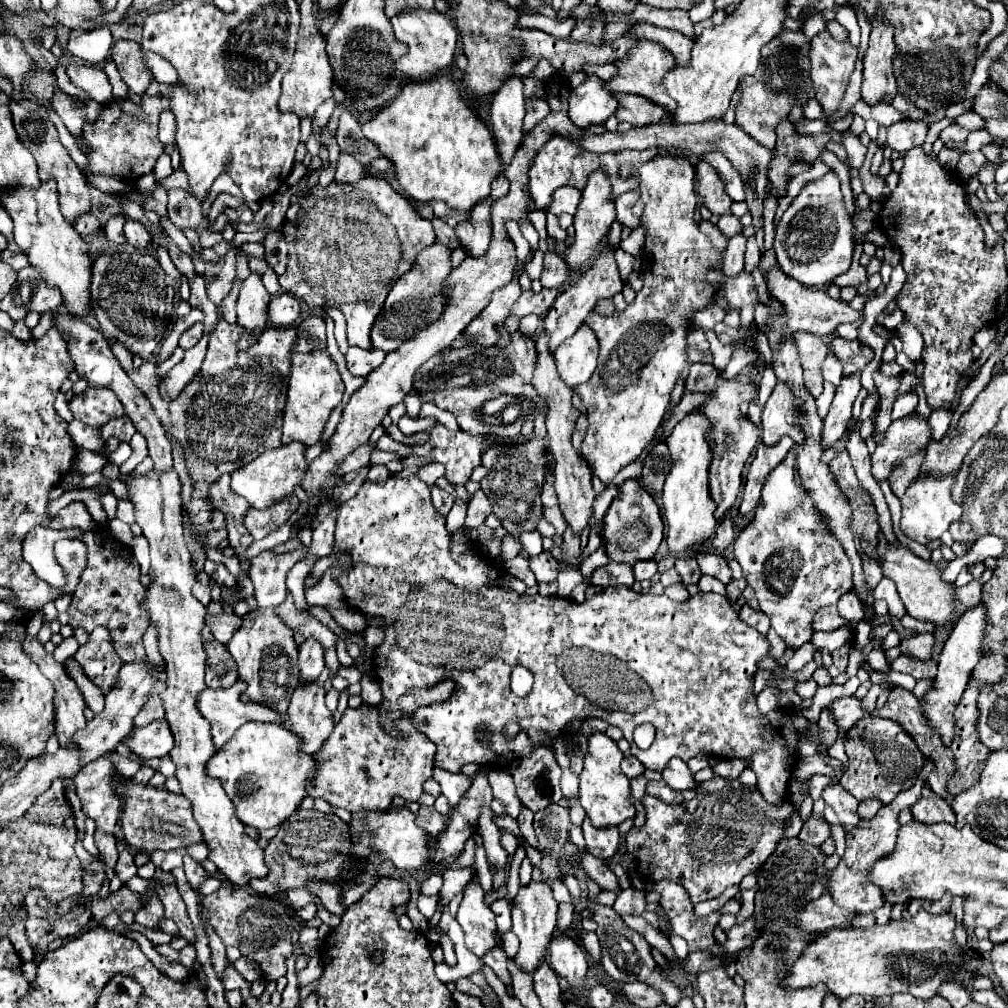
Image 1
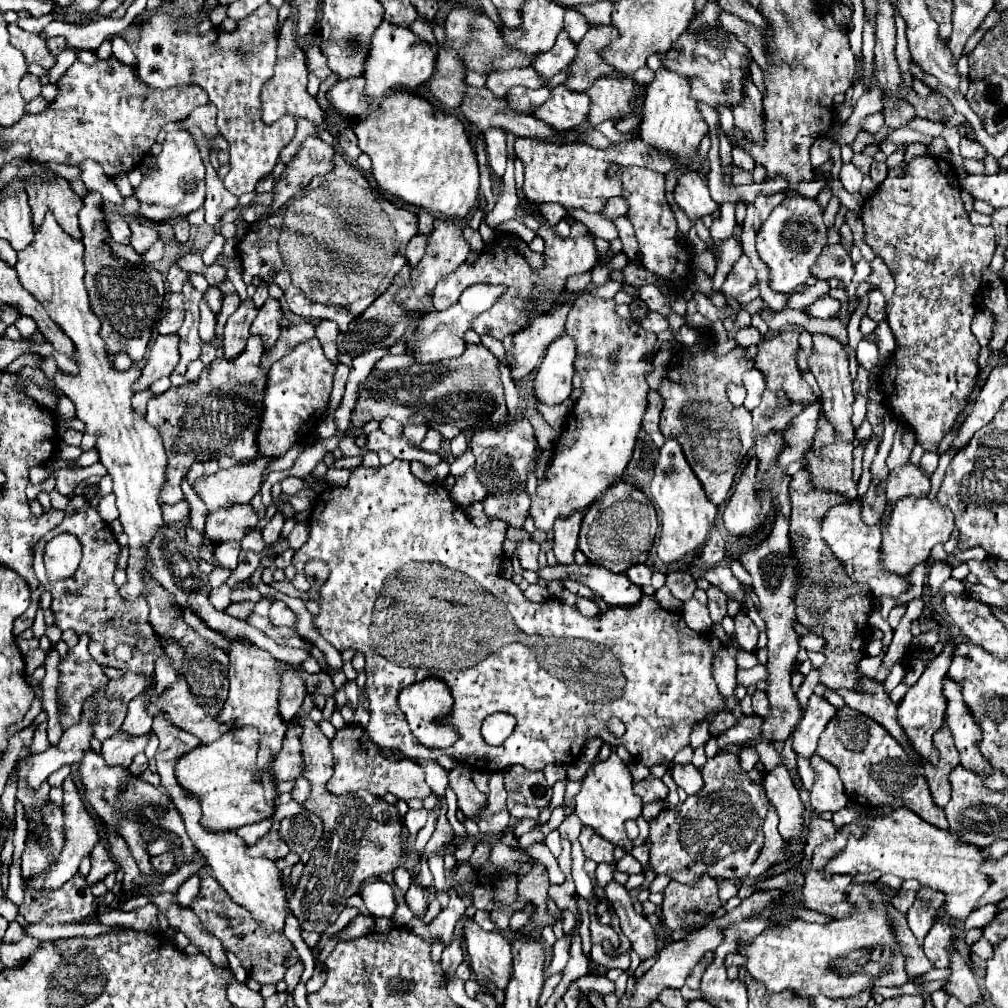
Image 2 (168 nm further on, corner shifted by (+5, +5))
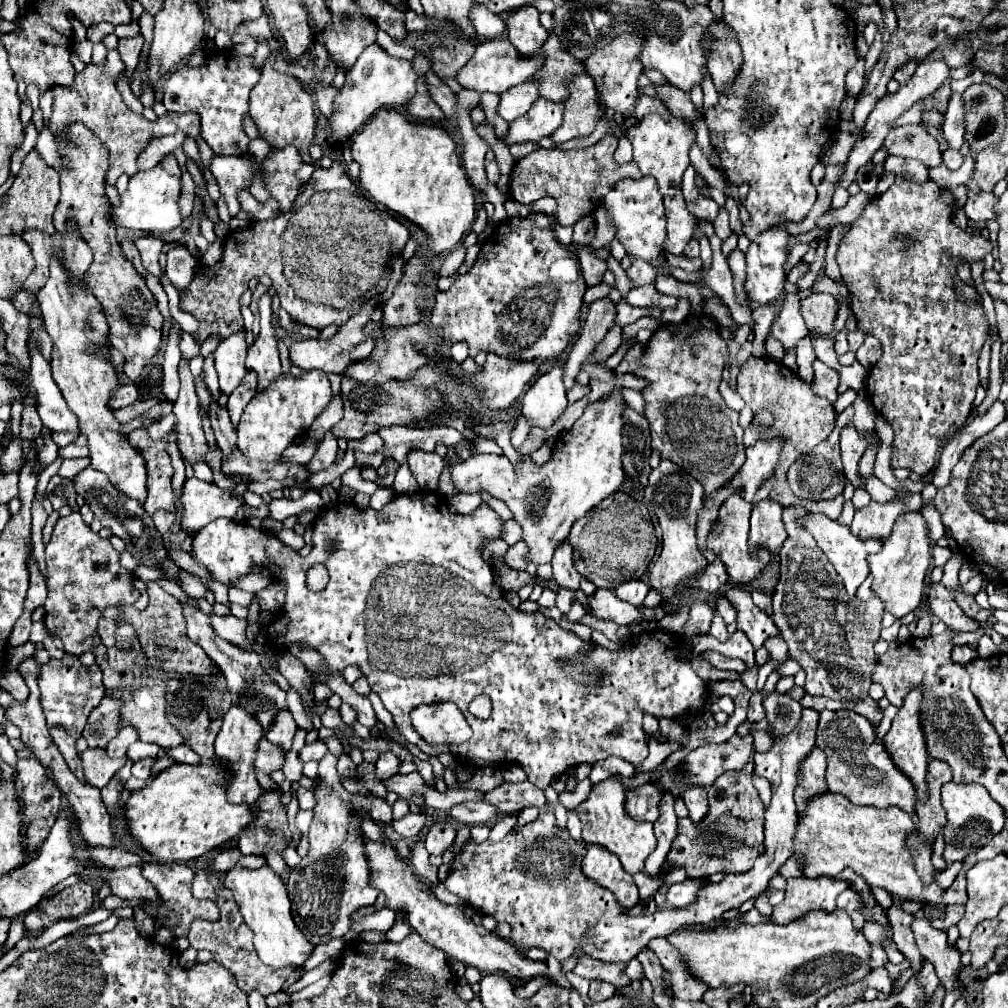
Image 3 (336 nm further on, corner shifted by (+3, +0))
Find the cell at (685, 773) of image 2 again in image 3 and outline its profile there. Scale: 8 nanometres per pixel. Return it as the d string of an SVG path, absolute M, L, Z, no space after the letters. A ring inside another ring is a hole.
M688 789L684 795L684 803L688 807L688 817L694 823L700 823L708 815L708 799L706 799L706 789Z

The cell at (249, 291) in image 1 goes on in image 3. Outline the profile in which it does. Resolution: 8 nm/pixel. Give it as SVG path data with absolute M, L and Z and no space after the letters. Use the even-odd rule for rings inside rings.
M238 331L224 339L214 351L214 367L218 371L220 393L230 395L246 375L244 357L246 357L246 333Z

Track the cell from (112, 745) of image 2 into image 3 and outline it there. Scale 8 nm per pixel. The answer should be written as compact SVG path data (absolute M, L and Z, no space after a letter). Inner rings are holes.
M86 749L80 753L80 761L82 761L86 785L102 789L112 779L112 775L124 765L126 757L114 761L112 757L108 757L104 749Z

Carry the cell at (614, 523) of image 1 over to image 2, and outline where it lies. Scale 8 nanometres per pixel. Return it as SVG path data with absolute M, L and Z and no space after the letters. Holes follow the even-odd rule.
M616 482L614 486L610 486L602 498L598 498L594 504L590 504L590 508L584 514L582 520L582 528L580 528L580 538L578 538L578 548L586 554L586 558L592 564L600 564L612 572L626 572L630 566L646 562L648 552L654 544L654 536L656 536L656 512L652 502L648 500L648 496L638 490L636 486L628 484L628 482Z

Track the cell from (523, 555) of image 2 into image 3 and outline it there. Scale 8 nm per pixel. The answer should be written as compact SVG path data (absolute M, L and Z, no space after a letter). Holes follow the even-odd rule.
M518 541L516 545L508 547L508 551L504 553L504 563L512 569L520 569L524 571L526 569L526 561L524 561L524 555L528 553L528 547L524 541Z

